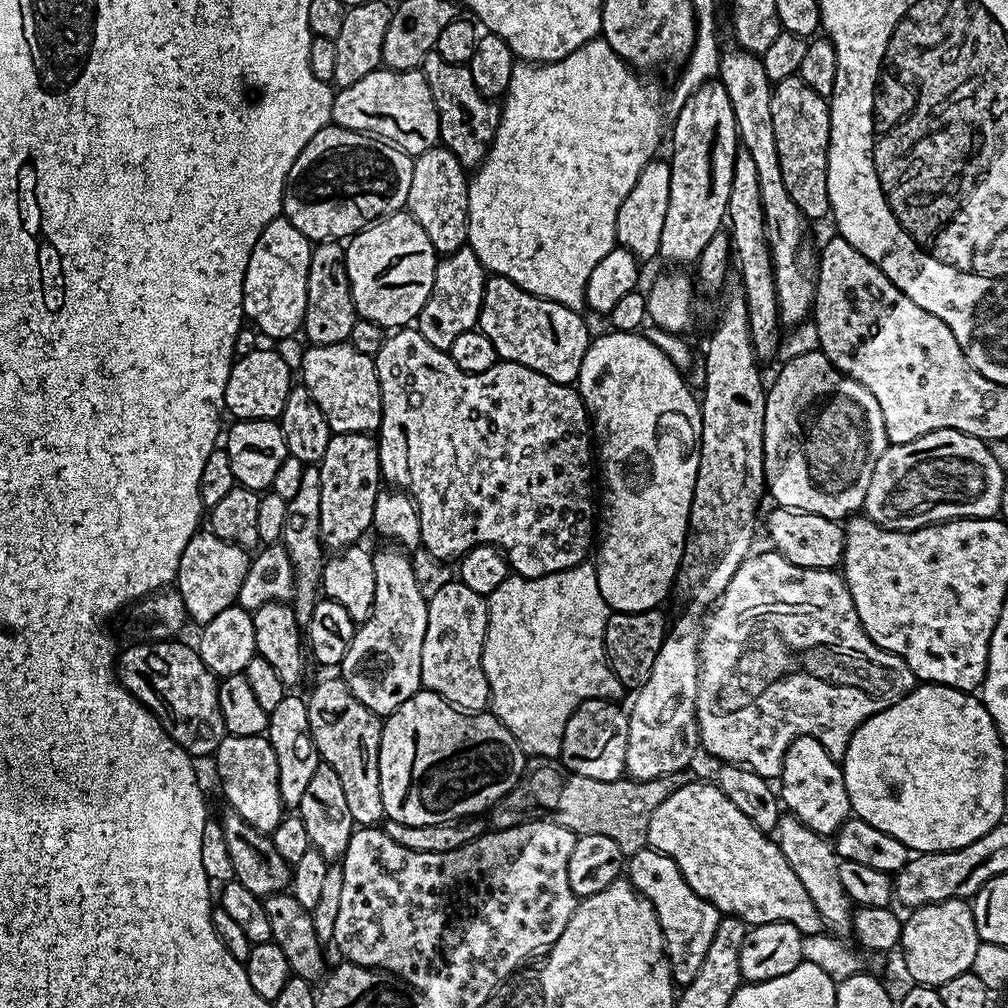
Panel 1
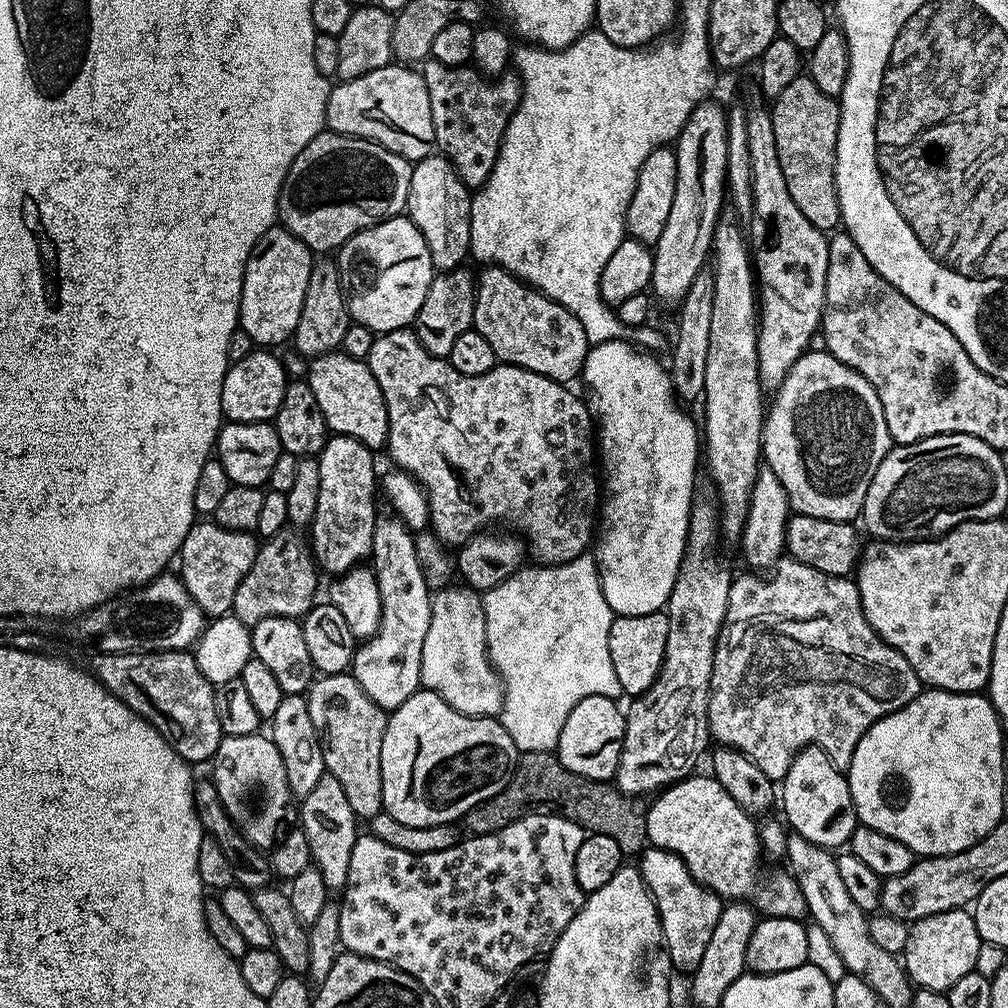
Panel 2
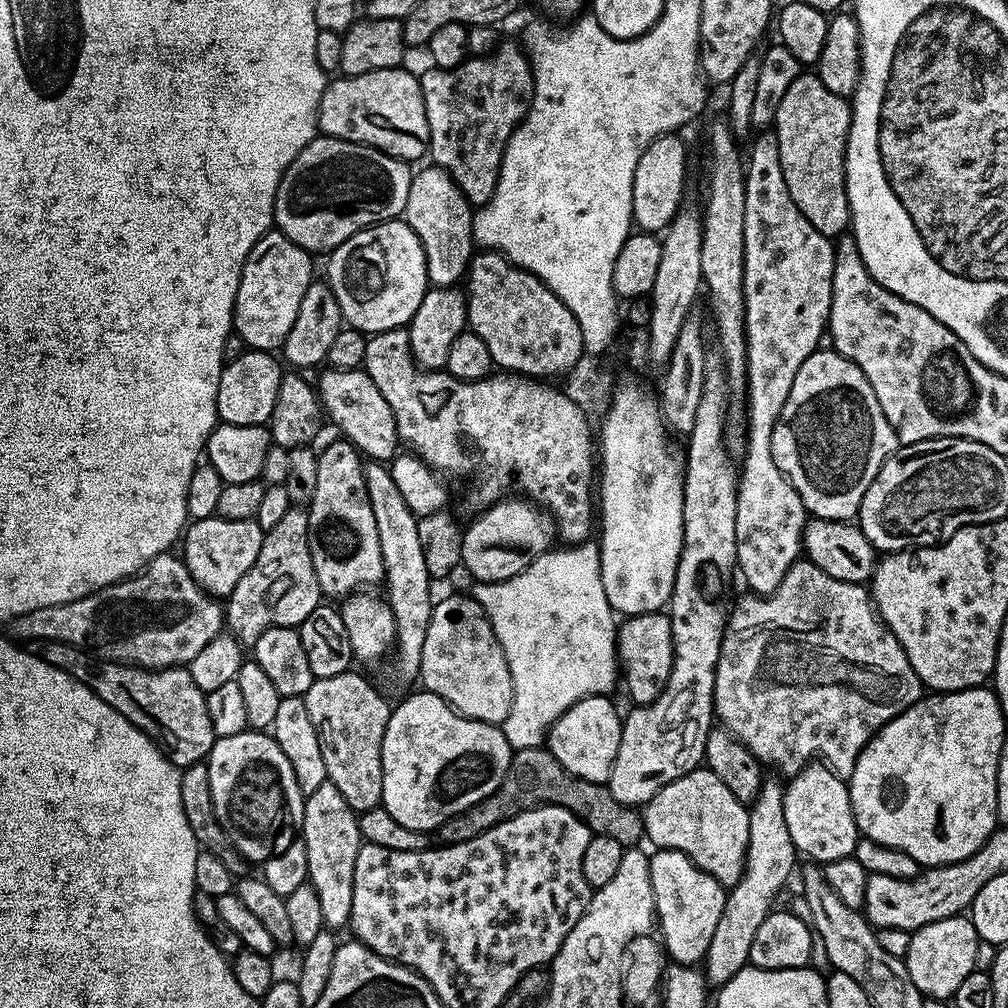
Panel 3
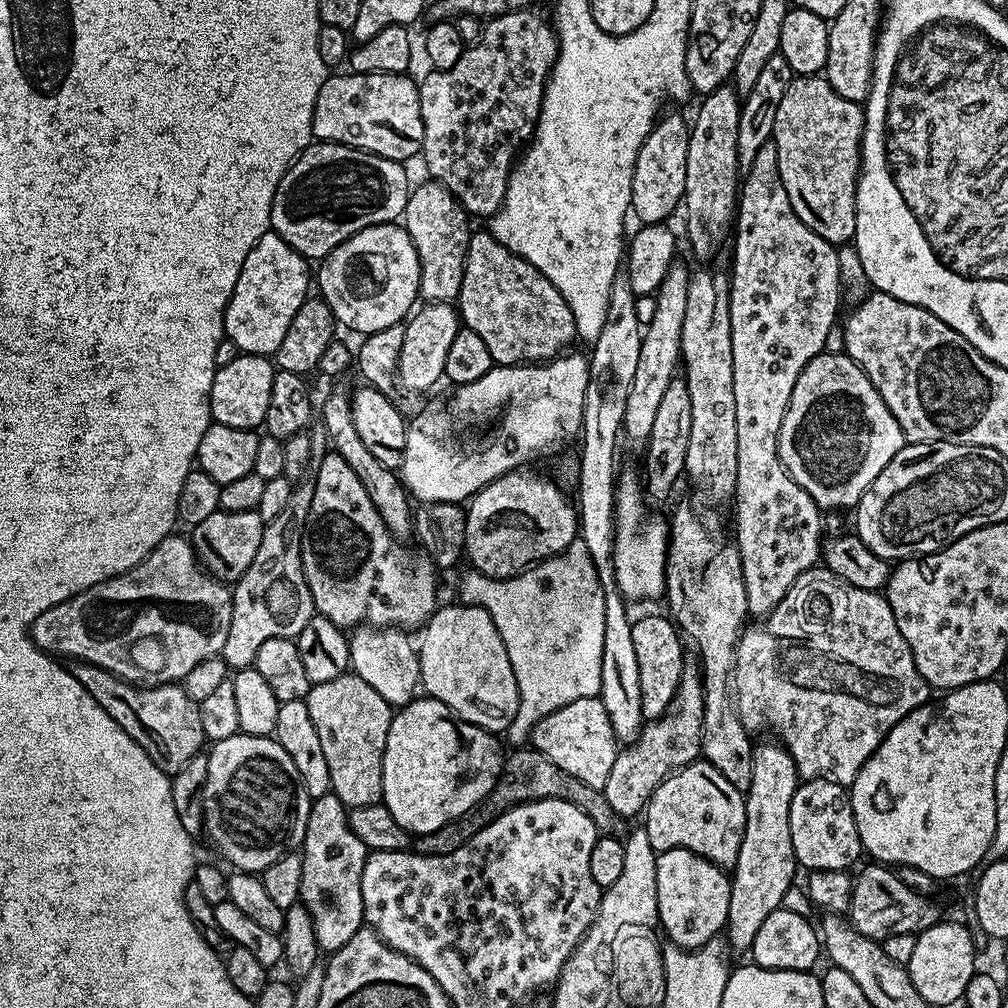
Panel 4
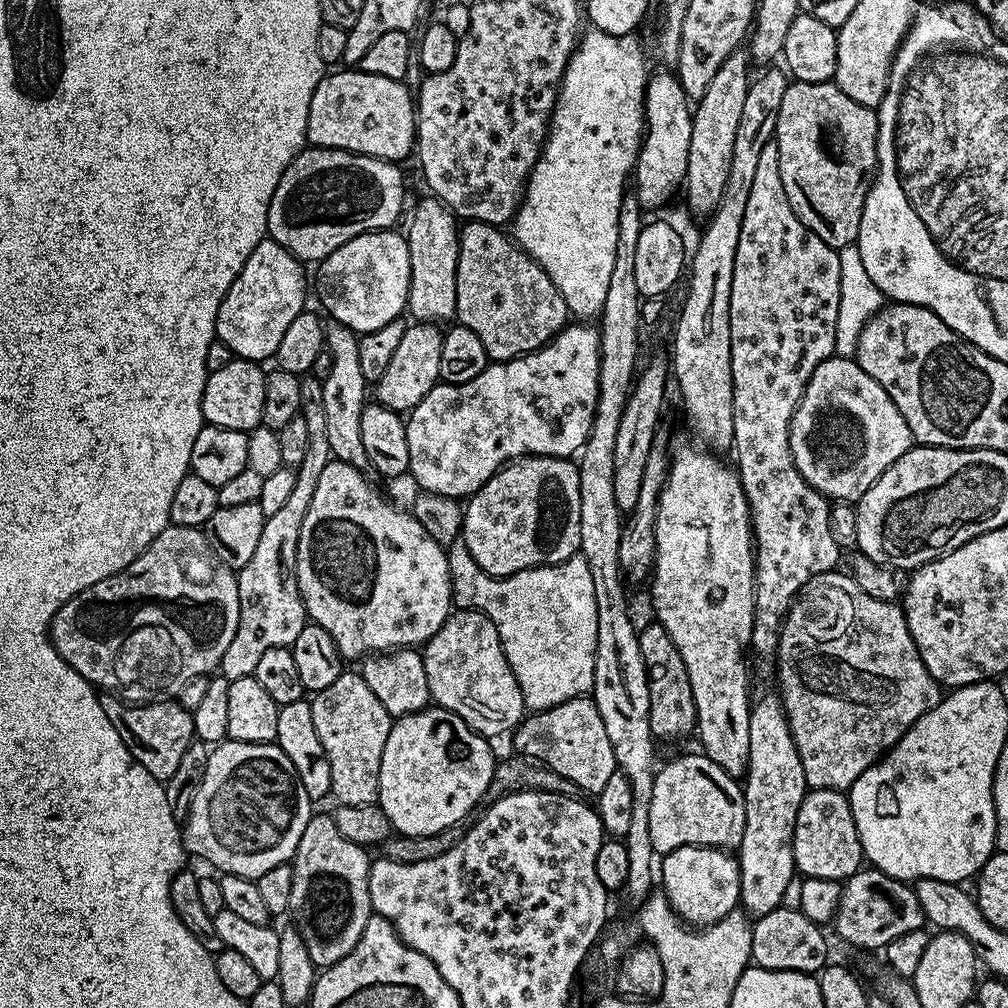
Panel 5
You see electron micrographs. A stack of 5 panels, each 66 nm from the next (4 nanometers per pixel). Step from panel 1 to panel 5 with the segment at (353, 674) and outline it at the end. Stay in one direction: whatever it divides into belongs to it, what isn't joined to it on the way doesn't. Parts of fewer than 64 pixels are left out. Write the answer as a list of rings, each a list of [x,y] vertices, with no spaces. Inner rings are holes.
[[[332,322],[327,325],[324,333],[324,343],[327,351],[332,354],[330,374],[326,374],[326,378],[322,382],[322,410],[326,410],[326,439],[330,442],[330,450],[335,459],[354,466],[359,472],[367,473],[372,468],[372,463],[366,454],[366,446],[362,446],[362,410],[366,407],[364,391],[367,388],[369,391],[370,384],[369,381],[364,379],[362,366],[358,363],[360,341],[357,333],[351,332],[347,326]]]

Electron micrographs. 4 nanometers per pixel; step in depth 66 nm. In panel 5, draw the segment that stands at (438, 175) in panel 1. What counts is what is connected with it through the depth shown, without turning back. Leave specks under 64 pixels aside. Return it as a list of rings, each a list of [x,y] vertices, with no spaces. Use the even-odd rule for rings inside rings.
[[[428,196],[414,210],[412,220],[408,226],[408,232],[405,231],[404,237],[410,250],[410,290],[408,291],[409,315],[417,323],[435,323],[442,324],[442,321],[451,321],[456,314],[457,308],[457,264],[458,264],[458,246],[459,223],[448,208],[435,197]]]

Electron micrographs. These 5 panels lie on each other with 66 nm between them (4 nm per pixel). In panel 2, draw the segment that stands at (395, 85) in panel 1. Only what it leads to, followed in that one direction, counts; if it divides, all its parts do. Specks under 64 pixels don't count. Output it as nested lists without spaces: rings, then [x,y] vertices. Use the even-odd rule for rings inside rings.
[[[400,62],[390,63],[382,70],[370,70],[370,74],[362,78],[337,83],[328,95],[324,123],[343,136],[356,136],[381,144],[409,162],[433,155],[436,148],[430,94],[424,77],[415,67]]]

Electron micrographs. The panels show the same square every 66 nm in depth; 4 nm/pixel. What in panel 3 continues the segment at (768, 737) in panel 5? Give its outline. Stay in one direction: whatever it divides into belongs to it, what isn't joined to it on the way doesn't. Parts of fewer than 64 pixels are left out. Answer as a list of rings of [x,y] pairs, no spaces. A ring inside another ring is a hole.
[[[765,779],[748,808],[750,838],[744,859],[744,872],[740,881],[727,889],[728,897],[722,918],[718,918],[714,938],[710,938],[710,950],[706,950],[702,961],[704,979],[712,986],[730,982],[730,978],[734,978],[738,970],[749,967],[748,955],[754,934],[758,934],[758,926],[762,926],[762,922],[766,922],[768,915],[774,911],[775,904],[772,903],[783,890],[784,883],[791,878],[792,867],[798,861],[796,847],[786,826],[785,785],[779,779],[776,780]]]

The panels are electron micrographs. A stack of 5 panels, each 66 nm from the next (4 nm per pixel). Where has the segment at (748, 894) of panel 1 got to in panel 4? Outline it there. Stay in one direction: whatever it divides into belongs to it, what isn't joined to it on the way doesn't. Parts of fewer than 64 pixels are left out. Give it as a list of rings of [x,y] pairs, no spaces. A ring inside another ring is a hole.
[[[701,758],[676,769],[661,782],[648,801],[646,827],[650,846],[657,854],[675,848],[690,850],[718,867],[731,870],[736,866],[742,834],[746,826],[745,793],[740,792],[714,766]]]

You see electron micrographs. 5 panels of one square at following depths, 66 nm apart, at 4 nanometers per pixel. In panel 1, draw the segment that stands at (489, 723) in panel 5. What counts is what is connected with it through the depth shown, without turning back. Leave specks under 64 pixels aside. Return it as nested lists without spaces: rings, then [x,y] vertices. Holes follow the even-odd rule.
[[[453,578],[434,597],[428,598],[426,638],[422,638],[422,674],[420,686],[425,692],[438,694],[447,704],[465,712],[483,712],[489,707],[492,695],[482,670],[482,646],[488,629],[488,601],[482,594],[474,594],[459,578]]]

